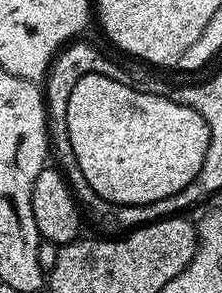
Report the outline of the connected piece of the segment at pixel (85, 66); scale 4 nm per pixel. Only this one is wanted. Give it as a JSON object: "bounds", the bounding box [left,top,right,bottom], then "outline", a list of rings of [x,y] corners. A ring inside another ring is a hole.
{"bounds":[43,40,165,152],"outline":[[[84,40],[72,41],[60,50],[56,55],[55,61],[52,63],[52,67],[48,70],[45,79],[43,91],[44,102],[47,104],[47,137],[53,152],[61,148],[59,144],[65,144],[65,148],[73,150],[73,144],[71,144],[69,137],[69,95],[73,92],[73,87],[77,84],[77,80],[81,79],[82,76],[89,74],[108,76],[110,79],[120,81],[121,84],[129,84],[137,88],[138,91],[149,92],[150,94],[159,94],[159,85],[165,80],[165,78],[161,76],[135,78],[129,69],[109,58],[93,45],[83,41]],[[57,136],[65,136],[65,138],[63,138],[65,142],[59,142]]]}

